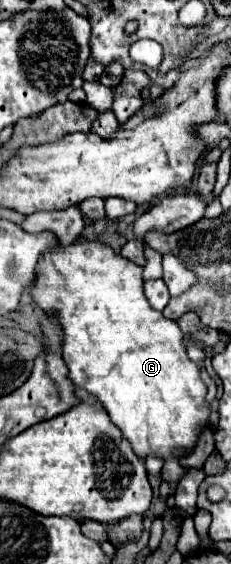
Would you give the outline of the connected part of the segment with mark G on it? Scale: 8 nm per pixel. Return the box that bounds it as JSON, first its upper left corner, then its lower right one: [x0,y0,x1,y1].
[31,238,209,460]

